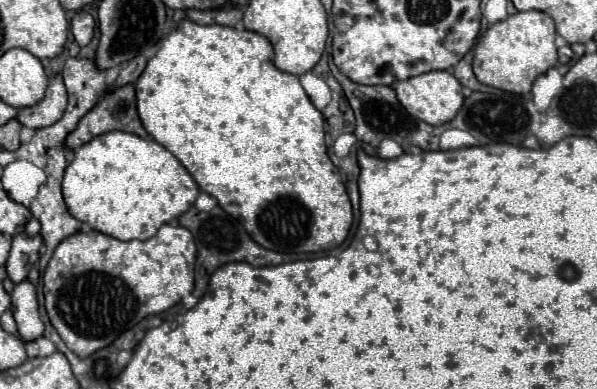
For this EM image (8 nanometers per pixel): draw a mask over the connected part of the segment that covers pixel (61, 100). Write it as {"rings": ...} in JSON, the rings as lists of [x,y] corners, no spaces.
{"rings":[[[54,76],[54,78],[50,78],[44,98],[30,108],[22,108],[16,116],[16,120],[20,120],[22,126],[38,130],[38,128],[58,122],[66,110],[66,104],[68,104],[68,96],[66,96],[66,88],[62,84],[62,76]]]}

